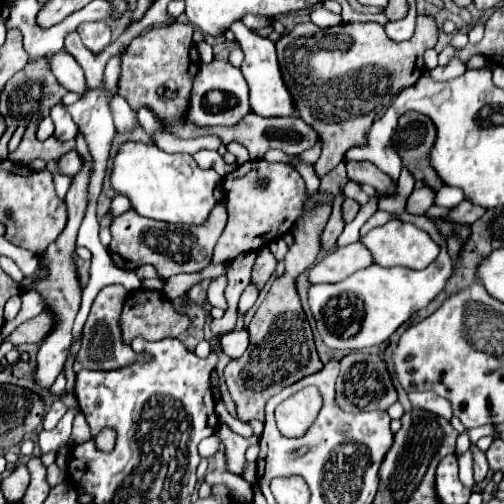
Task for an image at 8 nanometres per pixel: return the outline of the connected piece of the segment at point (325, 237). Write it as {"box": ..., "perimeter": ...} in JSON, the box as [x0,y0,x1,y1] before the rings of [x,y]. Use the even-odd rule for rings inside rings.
{"box":[321,198,343,250],"perimeter":[[[333,198],[333,214],[331,220],[327,222],[323,234],[321,234],[321,246],[323,250],[331,250],[339,238],[339,234],[343,232],[343,216],[341,216],[341,198]]]}

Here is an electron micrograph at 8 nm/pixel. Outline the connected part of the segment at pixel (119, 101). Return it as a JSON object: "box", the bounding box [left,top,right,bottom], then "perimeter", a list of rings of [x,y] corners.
{"box":[111,96,137,134],"perimeter":[[[115,96],[111,100],[111,110],[119,134],[131,134],[137,128],[137,114],[129,108],[129,104],[121,96]]]}

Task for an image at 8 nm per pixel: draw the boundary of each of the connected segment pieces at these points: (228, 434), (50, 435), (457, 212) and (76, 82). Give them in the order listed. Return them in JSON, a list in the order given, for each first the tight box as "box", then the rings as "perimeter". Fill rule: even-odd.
[{"box":[215,423,260,476],"perimeter":[[[219,423],[219,428],[215,432],[219,436],[221,442],[225,445],[225,454],[227,460],[227,470],[231,474],[243,476],[245,464],[247,460],[245,453],[249,444],[254,444],[260,440],[259,436],[252,436],[251,438],[241,438],[237,433],[232,431],[225,423]]]},{"box":[39,409,79,454],"perimeter":[[[79,409],[67,410],[65,416],[59,420],[59,424],[53,428],[53,430],[43,430],[39,434],[39,448],[43,454],[51,452],[51,450],[59,450],[61,446],[65,446],[69,442],[69,436],[71,436],[71,424],[73,424],[74,418]]]},{"box":[445,200,485,224],"perimeter":[[[463,200],[463,202],[457,204],[455,208],[451,208],[451,212],[445,216],[445,220],[447,220],[447,222],[453,222],[453,224],[473,224],[473,222],[479,220],[483,214],[485,214],[483,208],[473,206],[473,204],[469,204],[467,200]]]},{"box":[47,50,87,94],"perimeter":[[[61,50],[53,56],[47,56],[47,60],[49,60],[49,68],[53,70],[53,74],[61,86],[65,86],[69,92],[79,92],[79,94],[87,92],[83,70],[71,54]]]}]

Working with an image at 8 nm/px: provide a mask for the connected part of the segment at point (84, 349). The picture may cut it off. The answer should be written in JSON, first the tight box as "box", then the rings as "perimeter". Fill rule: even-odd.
{"box":[73,286,151,372],"perimeter":[[[105,286],[97,294],[97,298],[93,302],[93,308],[91,308],[91,314],[89,314],[87,324],[85,324],[83,346],[81,346],[81,350],[77,354],[77,360],[75,360],[75,366],[73,366],[75,372],[79,372],[81,368],[87,368],[87,370],[117,370],[117,368],[125,368],[127,364],[135,364],[135,362],[151,358],[145,352],[143,354],[133,352],[133,348],[127,346],[121,340],[119,316],[121,316],[121,308],[125,304],[127,294],[129,292],[123,286]]]}

